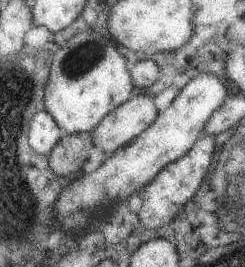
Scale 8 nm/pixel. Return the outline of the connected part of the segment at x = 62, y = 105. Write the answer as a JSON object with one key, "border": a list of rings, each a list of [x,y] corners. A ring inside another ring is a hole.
{"border":[[[91,27],[73,35],[55,51],[43,87],[44,110],[64,134],[90,132],[107,113],[129,99],[133,87],[147,89],[158,76],[159,66],[145,59],[137,60],[127,71],[127,60],[113,39]]]}

